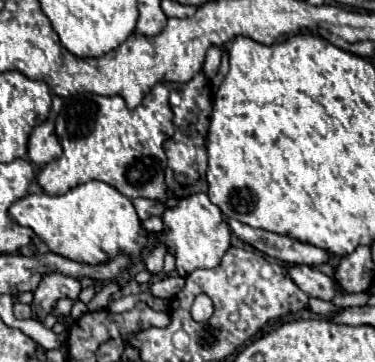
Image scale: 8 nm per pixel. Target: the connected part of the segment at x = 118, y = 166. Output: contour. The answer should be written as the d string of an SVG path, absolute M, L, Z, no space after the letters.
M163 82L155 84L155 86L151 88L151 92L143 98L143 102L141 102L135 110L129 110L129 108L125 106L125 100L123 100L121 96L79 94L79 96L65 98L61 112L59 112L57 118L55 118L55 134L57 134L57 138L59 138L59 144L61 144L61 148L63 148L63 154L61 154L57 160L49 162L45 168L41 168L39 174L37 174L37 180L39 180L39 184L43 186L43 190L45 190L47 194L51 194L51 196L53 196L53 194L65 194L67 190L71 190L71 188L75 188L75 186L79 186L79 184L85 184L85 182L89 182L89 180L101 180L101 182L107 182L109 186L117 188L117 190L119 190L123 196L127 196L127 198L141 198L141 196L143 196L143 198L161 198L161 202L165 202L167 206L175 206L177 200L175 200L175 198L167 198L167 194L165 194L165 162L167 162L167 158L165 158L165 150L163 150L163 142L165 142L167 138L171 138L173 132L175 132L175 128L173 128L173 110L171 110L171 106L169 106L169 88L167 88Z

